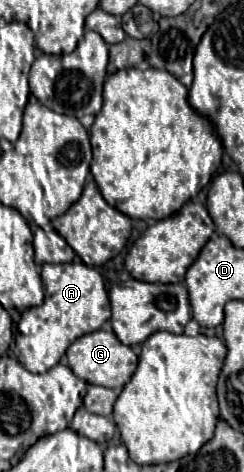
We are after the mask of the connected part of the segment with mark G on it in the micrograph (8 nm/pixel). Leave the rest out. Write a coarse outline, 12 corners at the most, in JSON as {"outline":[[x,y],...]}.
{"outline":[[105,330],[67,348],[69,368],[115,392],[131,380],[137,356]]}

